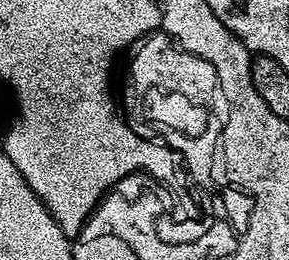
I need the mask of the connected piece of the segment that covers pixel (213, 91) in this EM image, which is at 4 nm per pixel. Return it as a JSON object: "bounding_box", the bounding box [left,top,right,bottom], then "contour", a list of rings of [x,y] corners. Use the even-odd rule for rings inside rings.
{"bounding_box":[120,39,231,195],"contour":[[[154,39],[132,51],[120,51],[120,79],[128,89],[132,119],[138,119],[138,131],[154,137],[158,143],[168,143],[182,157],[182,171],[178,175],[186,177],[192,185],[192,195],[228,179],[224,159],[216,151],[222,151],[222,133],[231,118],[230,103],[223,94],[219,70],[208,57],[201,53],[188,57],[172,51],[164,39]],[[154,71],[162,73],[162,83],[156,81],[158,75]]]}

